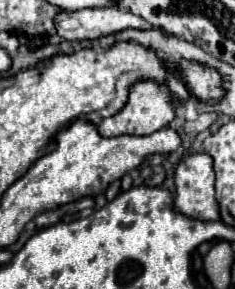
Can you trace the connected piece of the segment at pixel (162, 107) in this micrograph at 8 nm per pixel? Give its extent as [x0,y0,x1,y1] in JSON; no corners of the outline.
[98,79,174,137]

